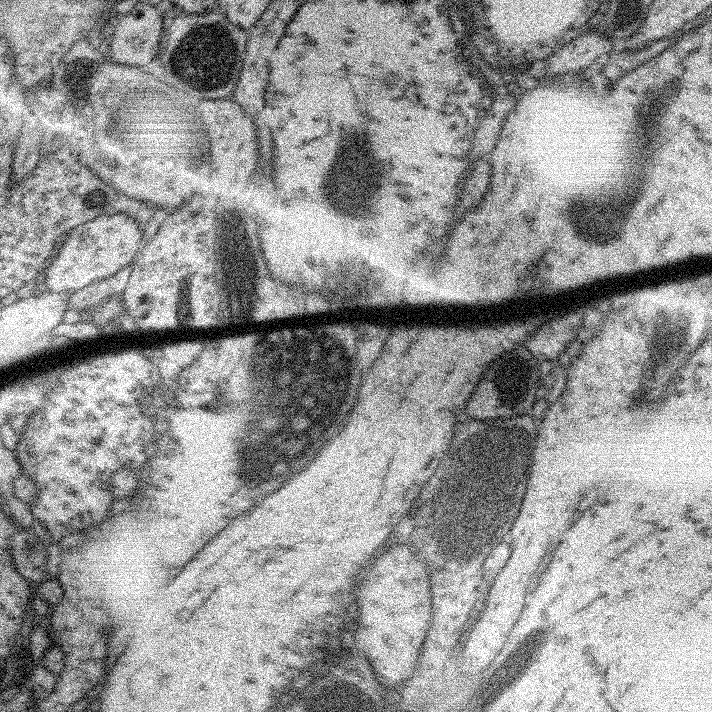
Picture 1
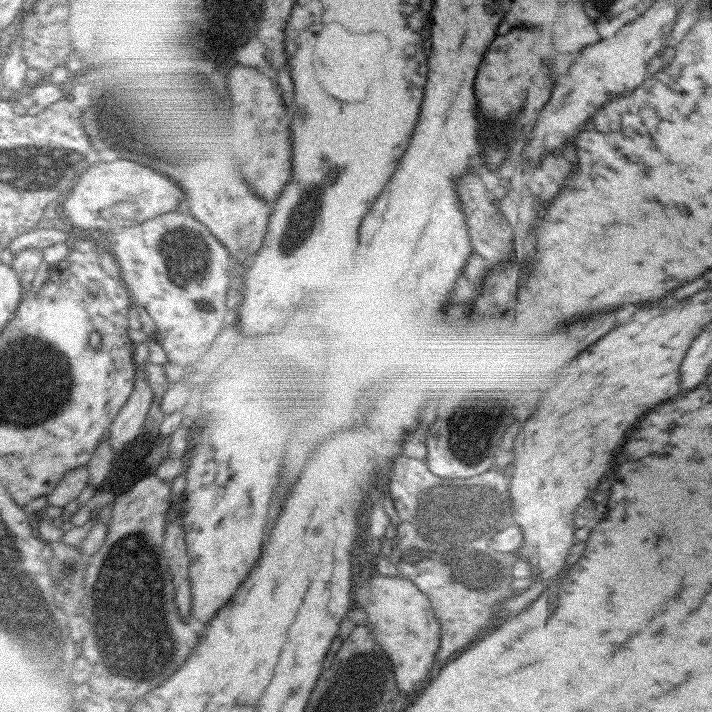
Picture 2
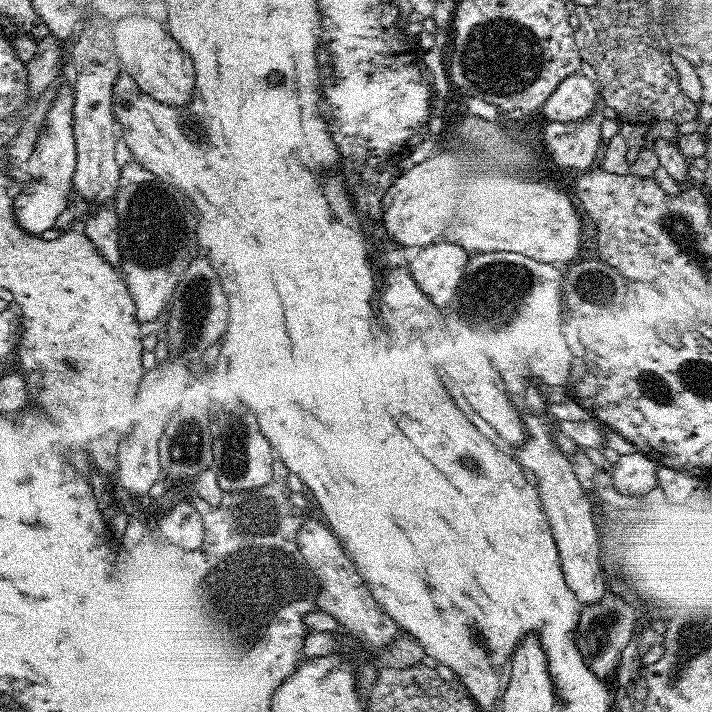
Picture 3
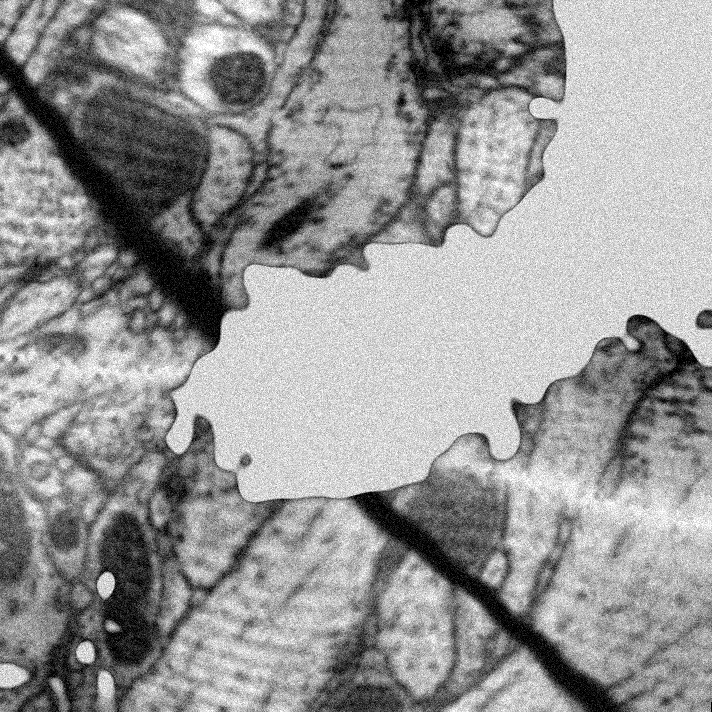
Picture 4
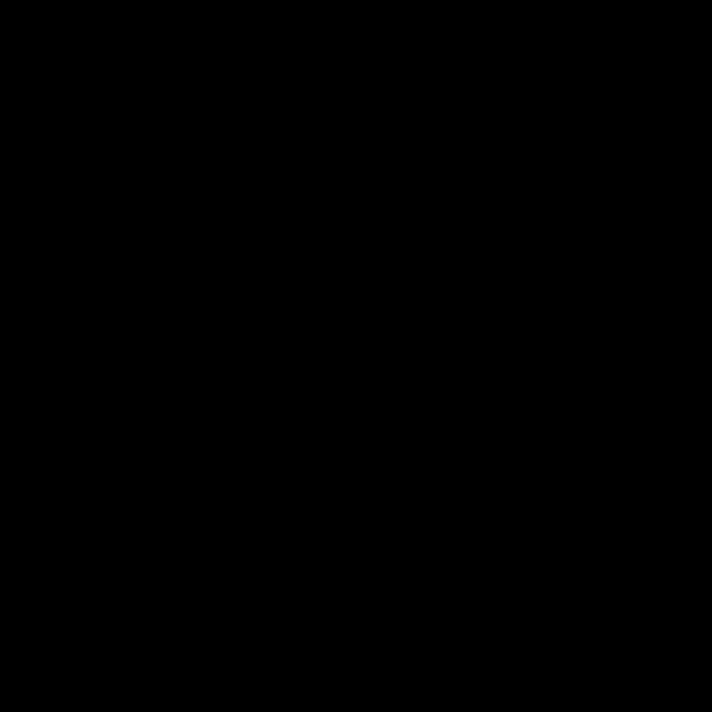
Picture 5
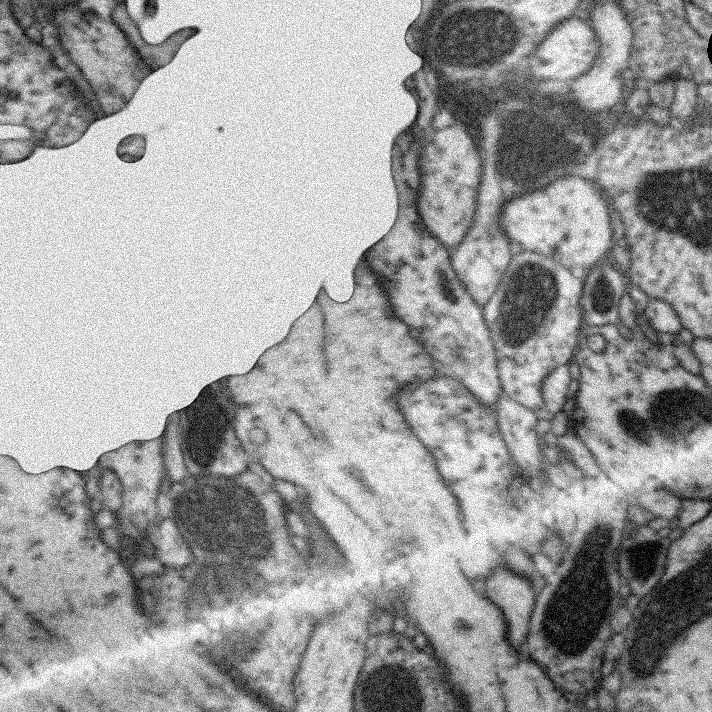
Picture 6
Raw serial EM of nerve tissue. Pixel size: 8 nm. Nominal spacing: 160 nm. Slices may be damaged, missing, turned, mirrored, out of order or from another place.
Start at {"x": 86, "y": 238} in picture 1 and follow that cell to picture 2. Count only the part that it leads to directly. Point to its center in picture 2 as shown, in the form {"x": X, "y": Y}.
{"x": 133, "y": 191}

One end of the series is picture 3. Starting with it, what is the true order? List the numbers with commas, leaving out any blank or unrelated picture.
3, 6, 2, 4, 1

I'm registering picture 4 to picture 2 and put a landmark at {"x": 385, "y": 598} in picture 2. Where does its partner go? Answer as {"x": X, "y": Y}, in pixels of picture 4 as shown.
{"x": 401, "y": 614}

